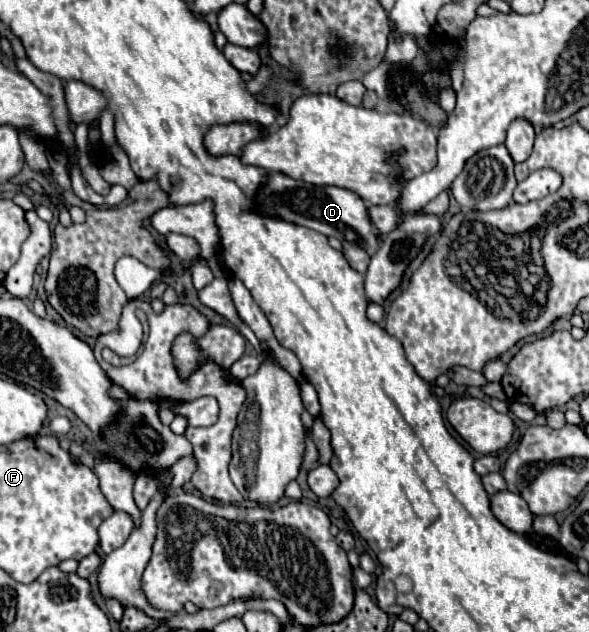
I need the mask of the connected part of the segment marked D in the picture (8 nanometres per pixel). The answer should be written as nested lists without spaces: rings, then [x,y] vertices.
[[[273,172],[267,178],[267,184],[259,190],[257,196],[259,210],[267,216],[279,216],[283,220],[291,220],[295,224],[303,224],[311,230],[317,230],[327,236],[335,236],[343,244],[343,254],[353,270],[365,272],[371,256],[381,246],[381,232],[369,218],[369,210],[361,196],[347,188],[339,186],[313,186],[303,180],[293,180],[287,174]]]

